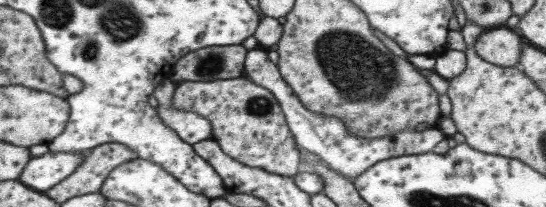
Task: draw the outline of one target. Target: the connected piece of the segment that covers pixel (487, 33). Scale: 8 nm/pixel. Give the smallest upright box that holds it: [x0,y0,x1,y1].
[477,26,525,68]

